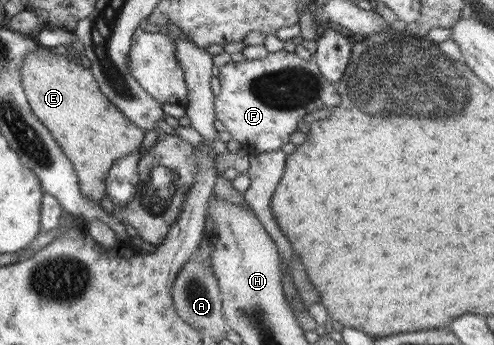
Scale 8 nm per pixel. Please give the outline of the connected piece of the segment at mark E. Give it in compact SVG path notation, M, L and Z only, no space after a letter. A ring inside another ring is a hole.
M38 45L34 52L25 56L21 66L21 83L32 112L38 117L40 123L52 132L54 140L62 148L64 155L72 161L72 167L78 176L80 193L86 199L99 204L106 195L105 180L112 166L120 158L137 152L141 148L145 134L108 100L90 69L74 62L71 55L58 55L50 50L52 48Z

